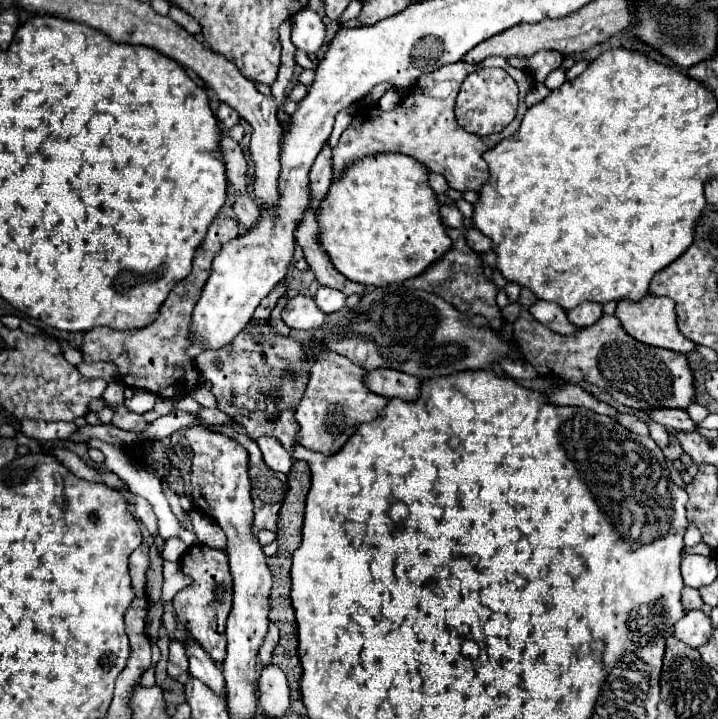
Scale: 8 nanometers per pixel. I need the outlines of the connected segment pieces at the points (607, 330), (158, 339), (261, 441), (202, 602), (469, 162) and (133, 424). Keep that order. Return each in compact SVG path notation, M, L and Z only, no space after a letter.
M521 308L519 318L515 320L515 328L513 328L513 336L515 342L519 342L519 348L525 356L525 360L529 364L533 364L537 368L539 374L553 374L555 378L565 380L567 384L581 384L581 382L589 382L593 386L599 386L603 392L611 394L615 402L627 406L627 408L635 408L635 410L659 410L659 408L687 408L695 402L695 378L691 372L691 366L687 362L685 354L677 354L665 348L655 348L655 346L647 346L635 338L631 338L619 318L603 314L599 318L599 322L595 322L593 326L581 328L579 332L571 334L571 336L563 336L557 334L553 330L549 330L547 326L543 326L541 322L535 322L535 318L531 318L529 308Z
M217 214L215 220L209 226L209 232L203 240L203 244L197 248L193 258L193 270L183 282L177 282L163 306L159 308L159 314L153 322L139 330L107 330L105 326L93 328L85 332L83 338L83 358L85 362L115 362L121 372L121 382L131 388L143 388L149 390L161 398L183 398L187 396L199 382L199 374L195 372L195 364L191 358L187 358L185 350L191 346L189 342L189 320L191 310L195 308L195 302L199 300L201 288L207 282L207 274L211 272L211 262L215 254L237 236L237 222L233 218L227 218L223 214Z
M257 438L255 442L257 442L257 446L261 448L263 460L265 460L265 464L267 464L271 470L277 470L277 472L283 472L283 474L289 472L291 464L293 464L293 458L291 458L291 454L281 446L281 442L275 442L275 438Z
M195 544L189 548L187 554L179 560L181 570L185 576L189 576L193 582L179 590L173 598L173 608L177 612L177 618L187 624L187 630L191 636L205 648L207 654L215 662L225 660L225 620L231 610L231 594L233 594L233 582L229 574L227 554L219 548L209 548L203 544Z
M455 62L451 66L441 66L431 74L423 74L419 82L405 94L405 98L389 112L379 110L377 106L365 108L365 112L355 114L349 128L341 134L339 146L333 148L333 180L339 180L347 166L363 156L399 152L407 154L431 172L443 174L453 190L479 192L489 178L489 166L483 154L499 144L491 136L467 134L455 120L455 98L463 78L477 70L477 64Z
M119 406L115 416L113 416L113 426L121 428L121 430L145 430L147 428L147 422L143 416L139 414L131 414L125 406Z

